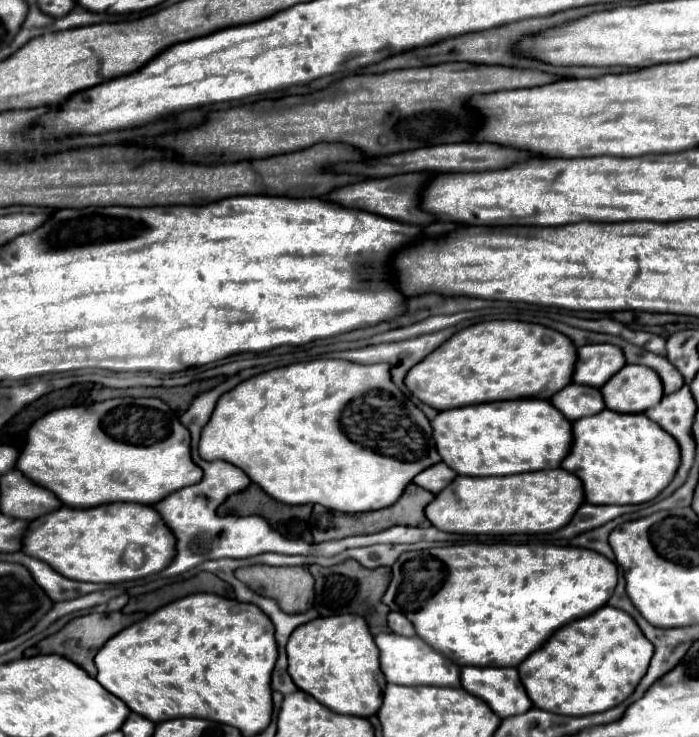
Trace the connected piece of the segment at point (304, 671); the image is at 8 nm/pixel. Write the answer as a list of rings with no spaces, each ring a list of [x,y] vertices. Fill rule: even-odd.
[[[334,614],[298,626],[286,644],[288,674],[294,684],[332,712],[368,718],[382,704],[386,678],[380,672],[378,648],[368,624],[356,614]]]

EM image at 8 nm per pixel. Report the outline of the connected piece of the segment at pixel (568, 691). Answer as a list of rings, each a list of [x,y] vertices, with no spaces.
[[[602,606],[586,618],[570,622],[556,630],[542,648],[538,648],[526,662],[518,666],[522,684],[526,688],[528,698],[534,706],[546,712],[564,714],[564,716],[588,716],[596,712],[606,712],[618,704],[622,704],[638,686],[642,676],[648,670],[648,662],[652,658],[654,646],[646,642],[646,636],[638,628],[638,624],[622,610]]]

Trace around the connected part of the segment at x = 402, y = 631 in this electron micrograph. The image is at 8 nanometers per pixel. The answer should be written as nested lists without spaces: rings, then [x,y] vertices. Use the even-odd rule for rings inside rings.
[[[390,612],[388,614],[388,628],[400,636],[416,636],[414,626],[408,622],[408,618],[402,612]]]

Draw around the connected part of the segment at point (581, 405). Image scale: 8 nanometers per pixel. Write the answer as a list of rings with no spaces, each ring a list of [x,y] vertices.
[[[568,384],[562,390],[558,390],[550,402],[570,420],[578,420],[590,414],[598,414],[598,410],[606,408],[602,394],[594,386],[580,386],[580,384]]]

